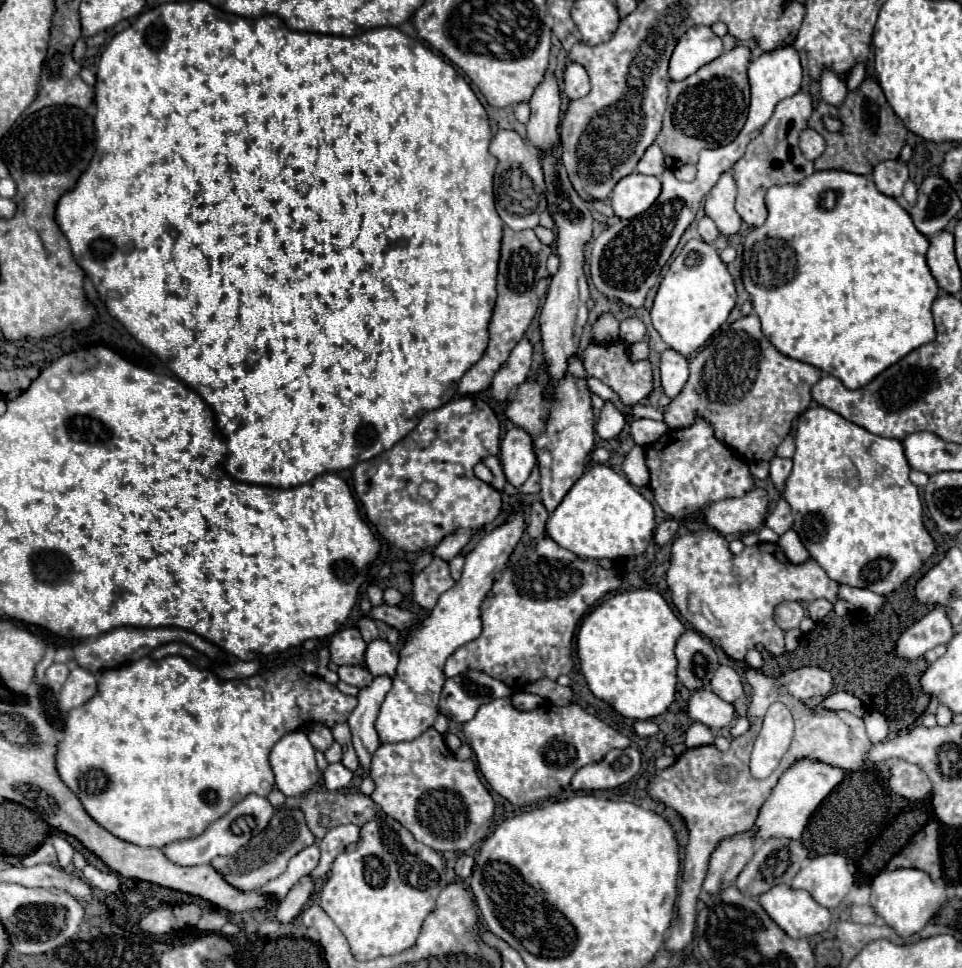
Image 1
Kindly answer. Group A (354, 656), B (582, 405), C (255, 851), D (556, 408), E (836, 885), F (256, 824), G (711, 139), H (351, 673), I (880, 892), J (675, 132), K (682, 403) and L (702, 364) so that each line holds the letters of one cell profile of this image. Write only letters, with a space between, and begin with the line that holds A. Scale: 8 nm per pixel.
A
B D
C
E
F
G J
H
I
K L

